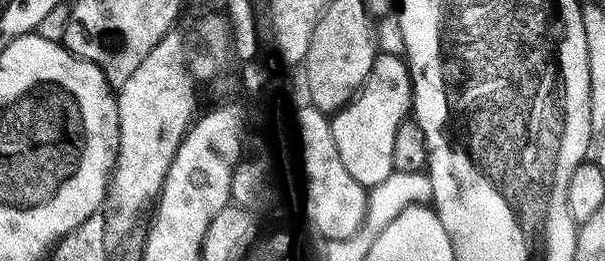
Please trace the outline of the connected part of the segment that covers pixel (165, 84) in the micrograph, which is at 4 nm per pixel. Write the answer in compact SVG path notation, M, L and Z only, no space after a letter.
M169 33L131 75L126 86L118 90L120 141L116 167L109 184L113 189L113 203L151 205L160 196L166 173L198 114L199 87L189 71L186 36L180 33Z

